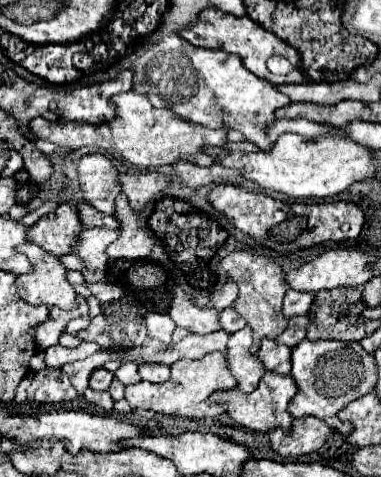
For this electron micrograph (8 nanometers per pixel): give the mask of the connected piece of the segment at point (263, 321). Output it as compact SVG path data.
M232 251L232 253L228 253L220 261L220 267L228 273L230 279L234 279L238 283L240 293L238 293L238 299L234 301L234 309L246 319L246 323L254 331L254 342L250 352L255 354L264 337L270 337L270 339L278 337L278 333L282 333L282 329L286 329L286 325L290 321L290 317L286 317L282 313L282 299L284 299L286 291L290 289L286 285L284 271L270 257L254 255L254 253L248 253L248 251Z

